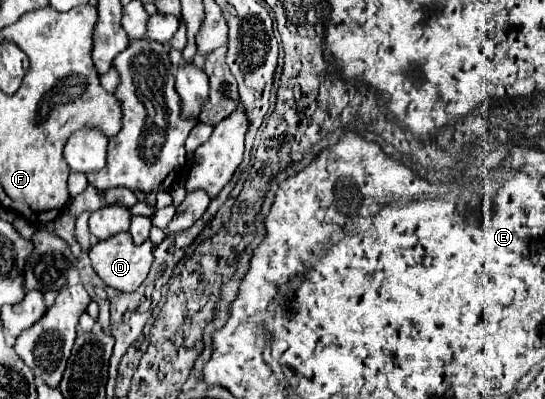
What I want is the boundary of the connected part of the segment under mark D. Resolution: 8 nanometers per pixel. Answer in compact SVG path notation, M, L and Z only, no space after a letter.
M119 232L115 236L91 246L89 258L91 258L93 270L109 288L115 288L121 292L133 292L149 274L149 268L153 262L153 244L151 244L151 240L147 240L141 246L135 246L129 232Z

